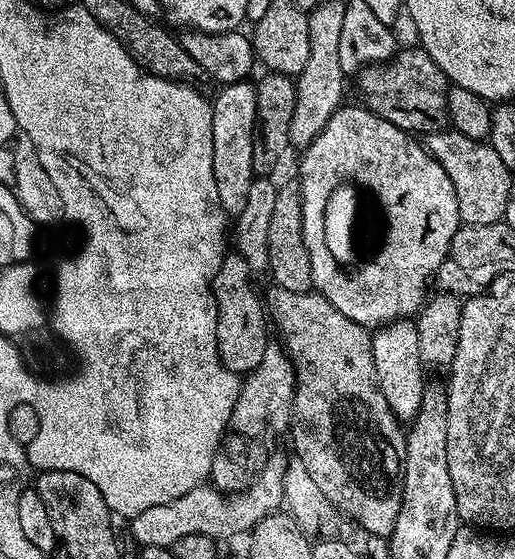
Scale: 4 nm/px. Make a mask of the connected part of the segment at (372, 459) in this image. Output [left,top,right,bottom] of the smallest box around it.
[265,289,405,537]

